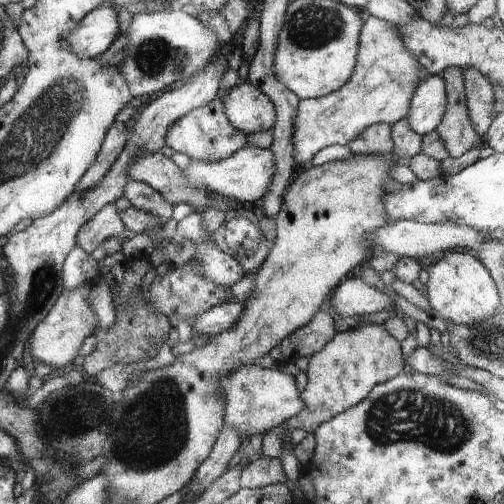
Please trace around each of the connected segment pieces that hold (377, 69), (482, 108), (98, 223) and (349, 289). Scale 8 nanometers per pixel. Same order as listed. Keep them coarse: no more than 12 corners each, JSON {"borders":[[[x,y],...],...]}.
{"borders":[[[365,15],[355,72],[301,99],[294,161],[408,116],[424,77],[396,25]],[[478,69],[463,77],[468,116],[484,139],[494,111],[492,84]],[[112,203],[83,226],[77,244],[92,254],[110,238],[128,240]],[[348,278],[330,300],[340,318],[398,311],[394,296],[433,314],[427,297],[397,279],[387,290]]]}

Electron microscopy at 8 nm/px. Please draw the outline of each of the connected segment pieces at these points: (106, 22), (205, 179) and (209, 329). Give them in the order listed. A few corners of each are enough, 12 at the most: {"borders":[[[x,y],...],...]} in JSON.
{"borders":[[[104,3],[68,34],[72,52],[98,58],[119,36],[117,13]],[[270,149],[190,158],[192,186],[237,201],[263,199],[276,173]],[[244,301],[216,305],[192,322],[192,333],[210,337],[231,329]]]}

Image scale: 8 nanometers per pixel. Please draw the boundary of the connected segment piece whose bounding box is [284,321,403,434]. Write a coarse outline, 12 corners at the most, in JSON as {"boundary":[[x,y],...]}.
{"boundary":[[368,321],[309,358],[310,434],[402,370],[400,343]]}

